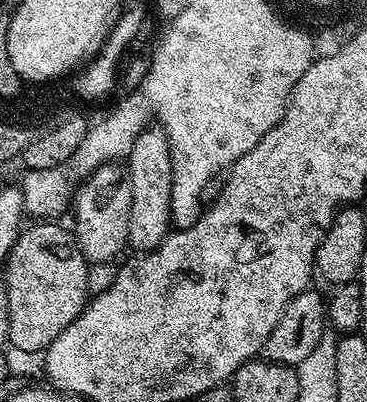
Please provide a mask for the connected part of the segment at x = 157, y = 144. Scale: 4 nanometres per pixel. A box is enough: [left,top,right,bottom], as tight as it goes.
[127,127,172,254]

